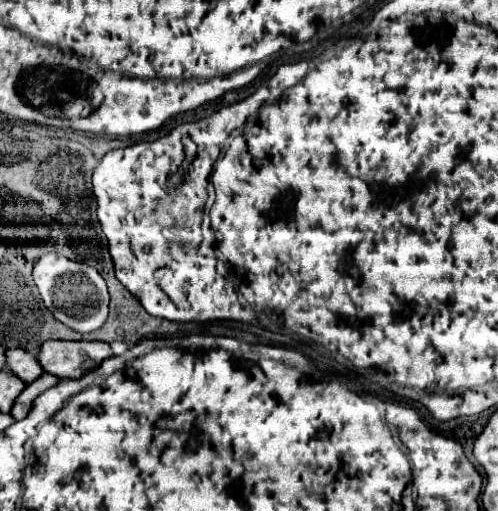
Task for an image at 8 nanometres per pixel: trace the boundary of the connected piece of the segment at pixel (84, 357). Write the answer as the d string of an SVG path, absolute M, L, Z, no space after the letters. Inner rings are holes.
M48 340L42 344L38 360L44 372L62 378L82 378L86 372L100 366L106 358L114 356L106 342L64 342Z

